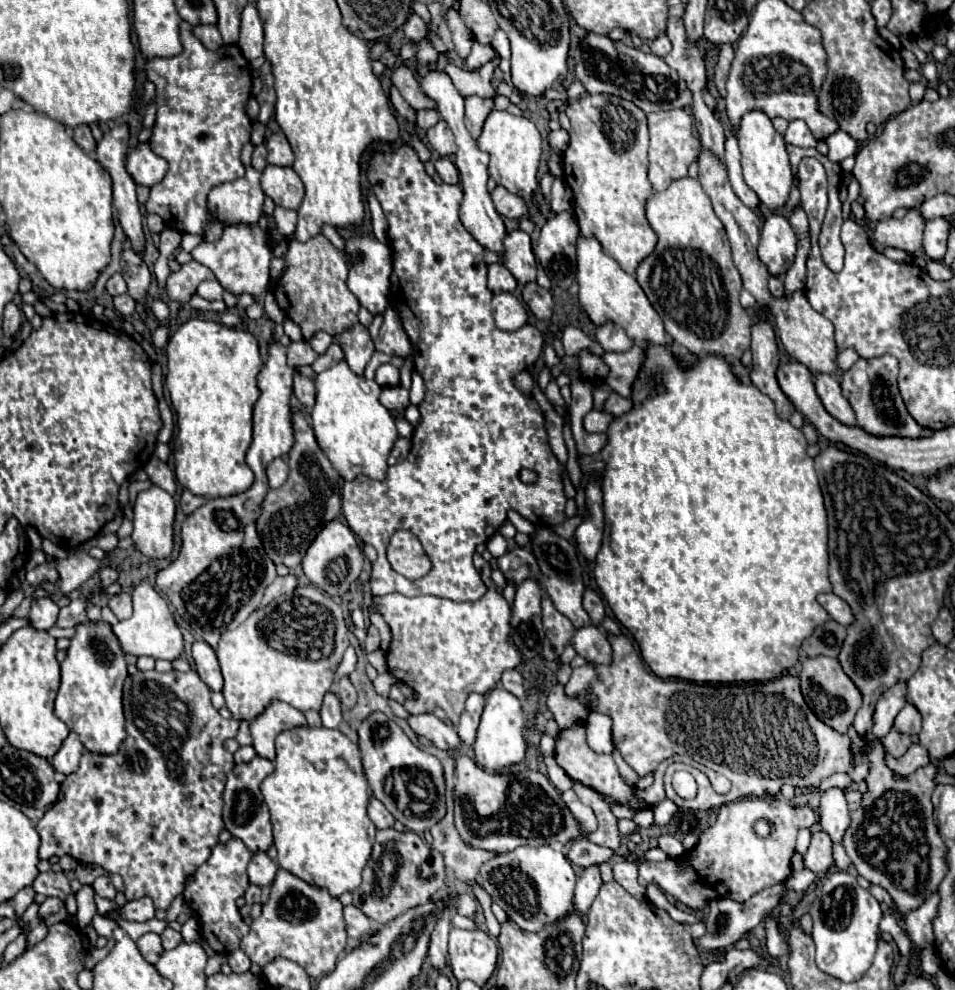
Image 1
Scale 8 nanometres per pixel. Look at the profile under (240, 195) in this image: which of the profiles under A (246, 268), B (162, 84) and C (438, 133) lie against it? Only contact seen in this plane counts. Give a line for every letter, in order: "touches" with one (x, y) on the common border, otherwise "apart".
A: touches (240, 224)
B: touches (208, 194)
C: apart

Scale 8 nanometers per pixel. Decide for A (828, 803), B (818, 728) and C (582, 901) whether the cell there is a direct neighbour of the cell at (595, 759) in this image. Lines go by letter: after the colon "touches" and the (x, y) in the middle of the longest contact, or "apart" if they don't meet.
A: apart
B: touches (702, 765)
C: apart

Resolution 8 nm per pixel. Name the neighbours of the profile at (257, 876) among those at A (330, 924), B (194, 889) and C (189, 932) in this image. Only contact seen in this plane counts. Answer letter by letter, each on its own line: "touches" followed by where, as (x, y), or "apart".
A: touches (274, 876)
B: touches (246, 870)
C: apart

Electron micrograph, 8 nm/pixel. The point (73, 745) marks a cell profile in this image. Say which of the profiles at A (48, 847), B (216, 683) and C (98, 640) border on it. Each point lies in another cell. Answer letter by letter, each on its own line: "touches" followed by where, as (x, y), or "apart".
A: touches (79, 764)
B: apart
C: touches (79, 738)

